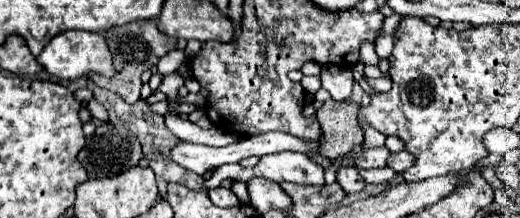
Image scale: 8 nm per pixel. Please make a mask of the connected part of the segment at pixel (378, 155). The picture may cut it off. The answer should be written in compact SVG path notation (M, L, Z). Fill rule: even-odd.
M385 145L381 147L373 147L363 151L357 159L355 159L355 167L357 169L375 169L375 167L385 167L387 165L387 157L389 157L389 149Z

